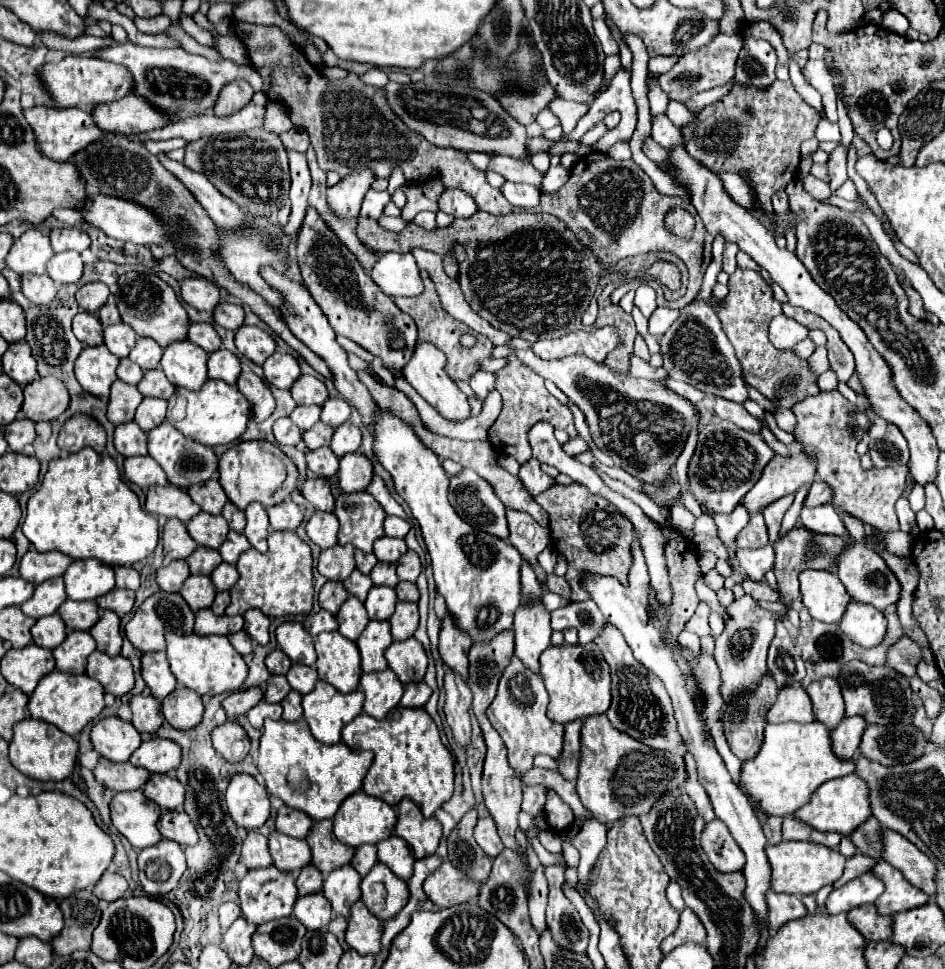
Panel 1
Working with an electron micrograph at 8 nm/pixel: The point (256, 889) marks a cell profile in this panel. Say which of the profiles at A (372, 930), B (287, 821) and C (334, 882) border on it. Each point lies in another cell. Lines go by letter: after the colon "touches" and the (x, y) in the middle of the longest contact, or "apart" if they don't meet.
A: apart
B: apart
C: apart

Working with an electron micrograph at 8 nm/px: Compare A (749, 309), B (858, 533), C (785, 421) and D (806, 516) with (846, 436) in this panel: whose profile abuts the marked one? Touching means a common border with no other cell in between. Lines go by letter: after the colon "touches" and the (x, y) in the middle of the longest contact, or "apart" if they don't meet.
A: touches (805, 398)
B: touches (853, 517)
C: touches (796, 420)
D: touches (834, 506)

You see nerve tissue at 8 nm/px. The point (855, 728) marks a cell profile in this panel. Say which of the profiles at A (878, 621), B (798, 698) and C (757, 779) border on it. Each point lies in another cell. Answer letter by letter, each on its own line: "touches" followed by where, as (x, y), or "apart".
A: apart
B: apart
C: touches (835, 752)

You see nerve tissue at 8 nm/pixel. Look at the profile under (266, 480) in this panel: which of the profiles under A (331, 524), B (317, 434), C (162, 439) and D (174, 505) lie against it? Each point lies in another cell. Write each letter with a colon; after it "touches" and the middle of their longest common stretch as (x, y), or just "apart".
A: apart
B: apart
C: touches (217, 466)
D: apart

